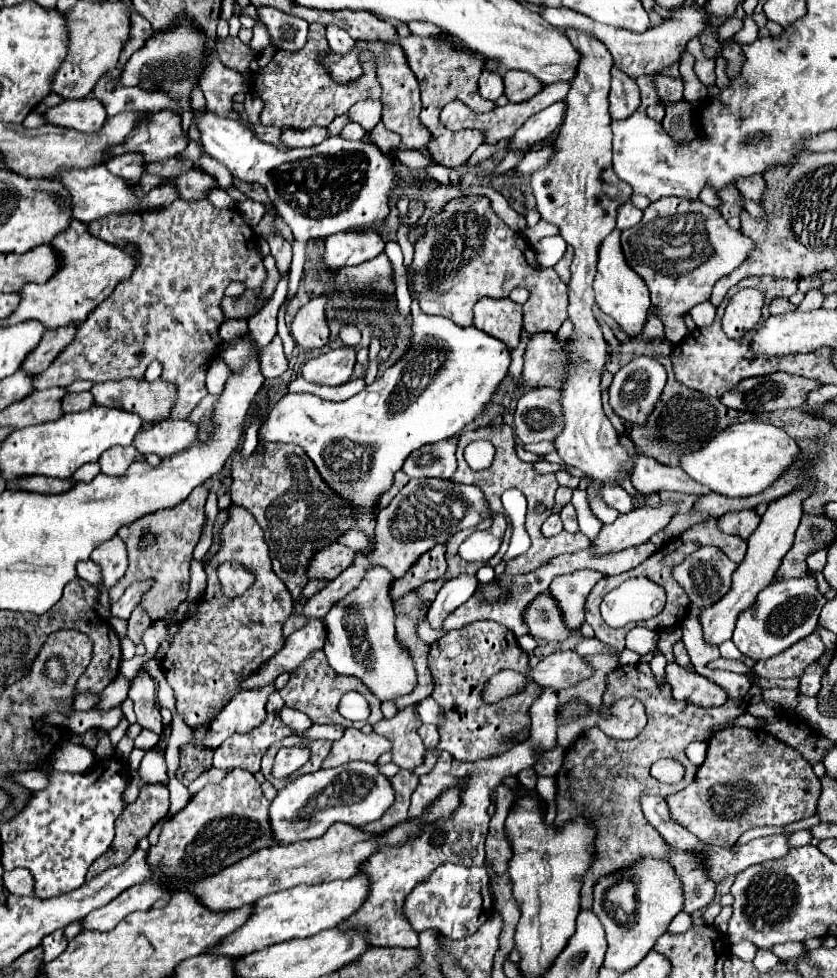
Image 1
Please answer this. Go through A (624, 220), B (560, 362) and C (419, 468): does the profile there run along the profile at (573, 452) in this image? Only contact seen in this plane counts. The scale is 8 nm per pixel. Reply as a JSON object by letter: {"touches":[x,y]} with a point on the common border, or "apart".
{"A":{"touches":[617,211]},"B":{"touches":[569,362]},"C":"apart"}

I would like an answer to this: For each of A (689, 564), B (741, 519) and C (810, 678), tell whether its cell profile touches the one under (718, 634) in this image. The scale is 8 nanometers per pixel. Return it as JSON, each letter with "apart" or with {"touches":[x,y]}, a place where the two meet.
{"A":{"touches":[727,593]},"B":{"touches":[755,529]},"C":"apart"}

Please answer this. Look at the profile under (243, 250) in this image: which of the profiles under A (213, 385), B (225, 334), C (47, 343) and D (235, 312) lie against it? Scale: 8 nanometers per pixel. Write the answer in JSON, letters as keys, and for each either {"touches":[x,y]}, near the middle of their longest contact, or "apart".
{"A":{"touches":[206,374]},"B":{"touches":[218,330]},"C":{"touches":[59,351]},"D":{"touches":[264,280]}}

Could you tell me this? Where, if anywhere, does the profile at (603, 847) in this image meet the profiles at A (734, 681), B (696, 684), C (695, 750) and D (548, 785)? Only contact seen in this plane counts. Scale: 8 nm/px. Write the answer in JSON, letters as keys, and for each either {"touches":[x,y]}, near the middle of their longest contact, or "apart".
{"A":{"touches":[737,697]},"B":{"touches":[692,703]},"C":{"touches":[686,754]},"D":{"touches":[555,800]}}

